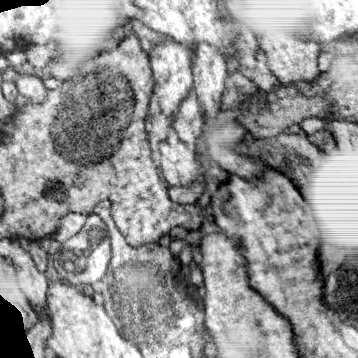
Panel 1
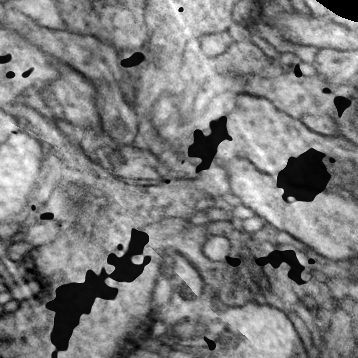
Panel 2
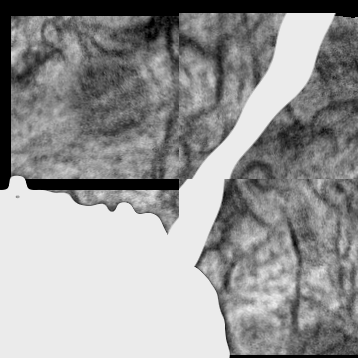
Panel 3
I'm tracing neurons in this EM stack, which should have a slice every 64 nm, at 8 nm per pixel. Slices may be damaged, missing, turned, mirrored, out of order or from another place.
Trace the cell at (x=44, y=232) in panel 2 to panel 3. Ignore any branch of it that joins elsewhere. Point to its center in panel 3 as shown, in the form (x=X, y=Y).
(x=72, y=46)

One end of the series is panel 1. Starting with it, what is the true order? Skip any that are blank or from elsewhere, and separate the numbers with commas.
1, 3, 2

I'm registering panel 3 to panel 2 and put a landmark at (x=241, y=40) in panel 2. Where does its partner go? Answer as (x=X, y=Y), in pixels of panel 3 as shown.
(x=336, y=209)

